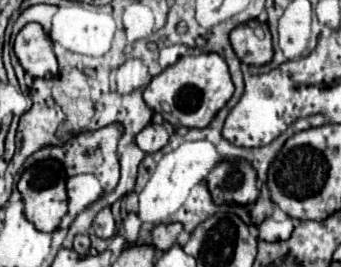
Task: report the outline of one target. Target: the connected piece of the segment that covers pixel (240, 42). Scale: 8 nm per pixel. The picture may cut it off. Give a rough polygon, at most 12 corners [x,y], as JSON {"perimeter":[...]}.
{"perimeter":[[252,23],[230,33],[234,53],[242,63],[266,65],[272,59],[272,37]]}

